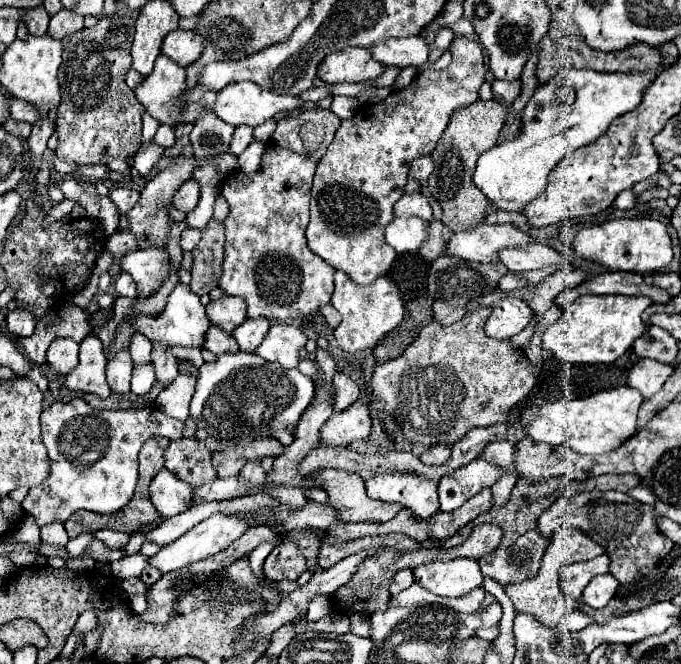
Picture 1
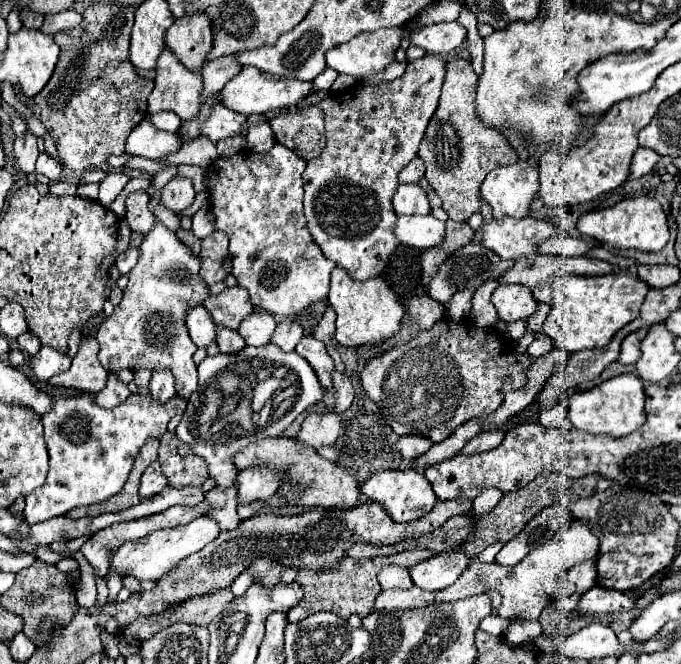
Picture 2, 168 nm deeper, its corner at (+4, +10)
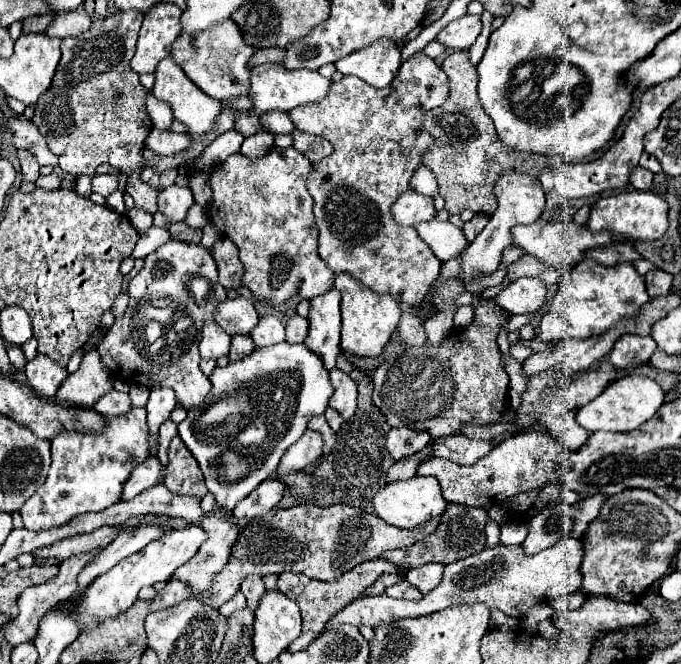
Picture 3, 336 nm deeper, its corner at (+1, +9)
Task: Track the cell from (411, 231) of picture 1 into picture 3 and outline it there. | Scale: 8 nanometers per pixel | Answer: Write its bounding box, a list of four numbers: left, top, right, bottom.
[415,219,467,261]

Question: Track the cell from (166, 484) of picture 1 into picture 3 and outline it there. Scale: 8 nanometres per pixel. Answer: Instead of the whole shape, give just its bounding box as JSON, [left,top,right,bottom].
[121,455,163,501]

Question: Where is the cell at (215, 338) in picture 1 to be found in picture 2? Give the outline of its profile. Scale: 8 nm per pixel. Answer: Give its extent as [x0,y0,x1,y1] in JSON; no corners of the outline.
[216,328,246,354]

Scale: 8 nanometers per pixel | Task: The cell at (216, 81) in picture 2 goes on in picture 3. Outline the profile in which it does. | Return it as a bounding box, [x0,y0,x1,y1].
[247,49,285,67]

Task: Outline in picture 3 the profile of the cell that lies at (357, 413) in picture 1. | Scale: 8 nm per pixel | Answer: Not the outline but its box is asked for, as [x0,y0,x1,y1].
[277,431,323,475]

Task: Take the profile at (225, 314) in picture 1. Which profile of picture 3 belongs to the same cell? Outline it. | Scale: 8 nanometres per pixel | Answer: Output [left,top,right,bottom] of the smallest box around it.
[215,297,259,335]

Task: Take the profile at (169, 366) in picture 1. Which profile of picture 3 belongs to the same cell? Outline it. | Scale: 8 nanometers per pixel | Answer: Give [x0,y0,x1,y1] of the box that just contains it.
[147,387,177,455]

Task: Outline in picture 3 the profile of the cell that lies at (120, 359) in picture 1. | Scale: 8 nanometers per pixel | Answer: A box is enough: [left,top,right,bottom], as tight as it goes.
[93,389,131,415]

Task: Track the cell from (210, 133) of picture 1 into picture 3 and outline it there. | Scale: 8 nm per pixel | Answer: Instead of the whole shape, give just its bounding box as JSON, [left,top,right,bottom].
[233,113,261,135]

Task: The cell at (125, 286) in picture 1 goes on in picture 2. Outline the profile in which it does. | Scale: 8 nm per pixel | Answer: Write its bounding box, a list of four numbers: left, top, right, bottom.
[116,248,138,274]

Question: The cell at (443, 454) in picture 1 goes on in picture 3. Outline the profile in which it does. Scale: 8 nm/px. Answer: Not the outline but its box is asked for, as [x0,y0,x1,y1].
[387,427,431,459]

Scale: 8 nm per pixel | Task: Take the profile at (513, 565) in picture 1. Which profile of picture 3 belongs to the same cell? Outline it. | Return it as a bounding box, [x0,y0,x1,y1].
[523,495,605,555]

